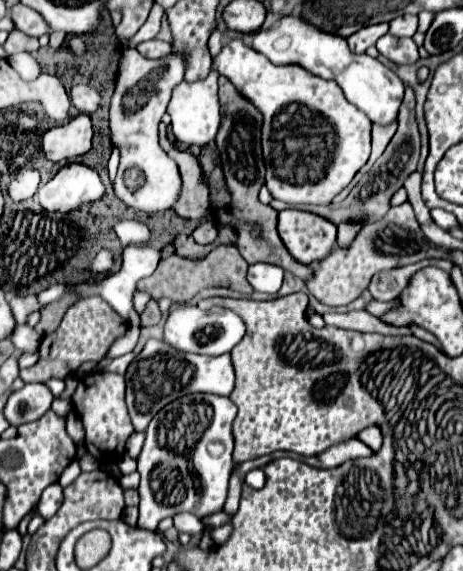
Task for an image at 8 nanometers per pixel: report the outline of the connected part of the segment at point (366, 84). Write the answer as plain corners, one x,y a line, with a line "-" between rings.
283,16
277,26
259,32
253,38
253,50
267,56
273,64
301,64
303,68
325,80
335,80
345,92
347,100
355,104
363,114
367,114
373,124
387,126
397,122
399,118
399,108
405,92
405,84
401,82
401,78
389,68
385,68
377,58
349,52
345,38
339,38
335,34
323,34
321,30
307,26
297,16

